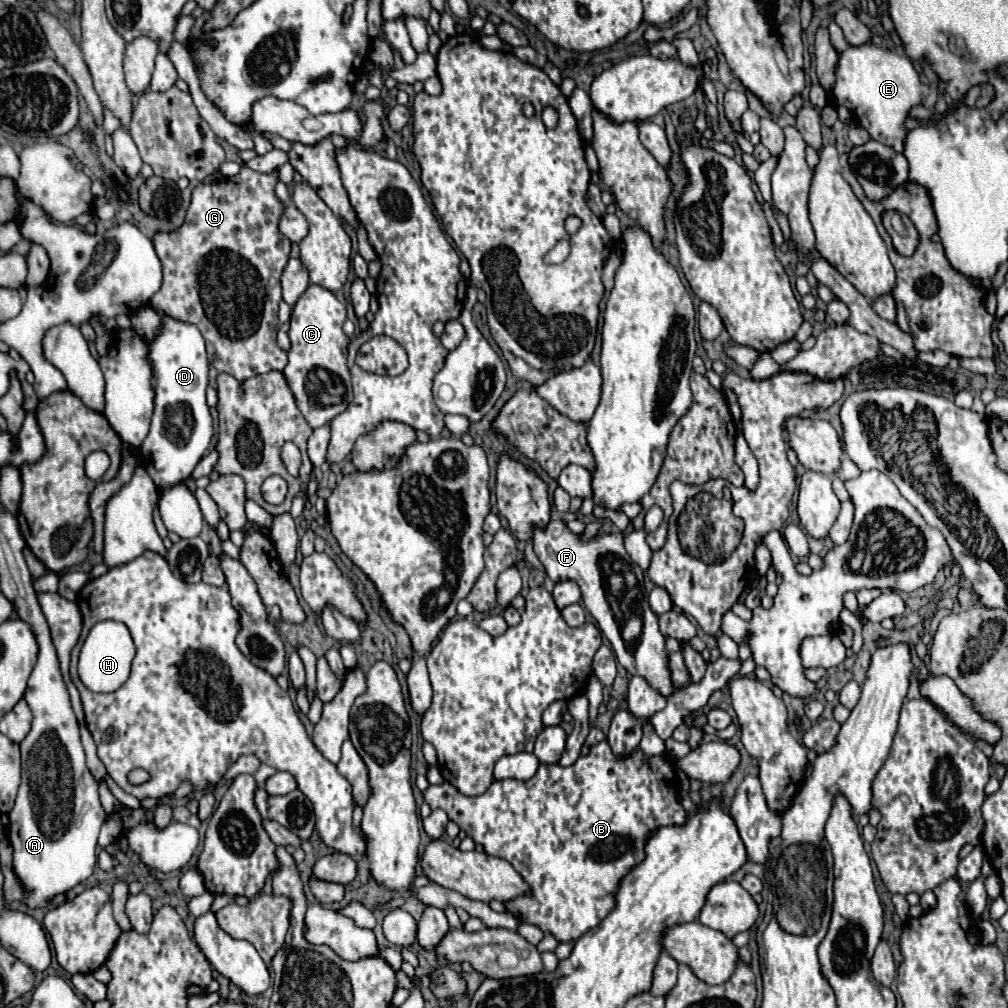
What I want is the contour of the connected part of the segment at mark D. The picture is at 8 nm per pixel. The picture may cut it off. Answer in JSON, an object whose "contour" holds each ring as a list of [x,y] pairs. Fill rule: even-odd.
{"contour":[[[163,315],[163,333],[159,333],[149,347],[157,395],[151,431],[141,443],[141,457],[157,487],[163,489],[187,479],[211,445],[213,417],[207,407],[209,361],[199,329],[167,315]]]}

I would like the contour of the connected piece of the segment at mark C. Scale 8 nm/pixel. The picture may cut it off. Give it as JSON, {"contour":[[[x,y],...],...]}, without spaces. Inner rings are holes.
{"contour":[[[309,285],[307,291],[299,297],[299,301],[293,307],[291,313],[291,329],[289,329],[289,339],[291,339],[291,349],[289,349],[289,363],[283,371],[299,411],[303,413],[305,421],[311,427],[321,427],[329,423],[335,415],[341,413],[341,405],[323,405],[319,399],[311,399],[307,393],[307,377],[315,369],[325,369],[331,373],[331,377],[341,379],[343,387],[347,389],[347,397],[351,399],[351,375],[347,369],[347,345],[349,337],[343,333],[343,323],[347,319],[345,305],[337,301],[337,297],[321,287],[321,285]]]}

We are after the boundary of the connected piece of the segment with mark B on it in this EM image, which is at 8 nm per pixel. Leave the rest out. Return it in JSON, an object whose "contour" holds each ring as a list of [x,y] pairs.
{"contour":[[[601,741],[597,745],[591,747],[591,753],[589,755],[581,755],[571,767],[561,767],[561,765],[541,765],[535,773],[535,777],[531,781],[517,781],[517,779],[503,779],[503,781],[493,781],[491,787],[483,793],[483,795],[477,795],[477,797],[467,797],[467,795],[461,795],[451,783],[443,783],[443,785],[431,785],[425,793],[423,793],[425,801],[429,803],[431,809],[443,809],[451,821],[455,821],[475,843],[483,845],[485,847],[485,853],[489,855],[495,855],[495,857],[501,857],[505,861],[509,861],[515,871],[525,879],[525,883],[529,883],[529,891],[525,895],[519,895],[517,899],[511,899],[505,903],[507,911],[513,913],[513,915],[521,915],[523,923],[529,923],[529,925],[535,925],[539,927],[543,933],[549,933],[553,935],[559,943],[573,943],[577,941],[581,935],[585,935],[589,929],[597,927],[597,923],[601,923],[601,919],[607,917],[607,913],[613,909],[615,905],[615,891],[617,891],[617,885],[621,881],[621,877],[631,869],[635,867],[637,863],[643,861],[645,853],[643,853],[643,845],[649,837],[649,833],[653,833],[657,827],[661,825],[679,825],[685,821],[687,813],[685,809],[679,805],[679,799],[677,799],[677,781],[675,781],[675,769],[671,765],[671,759],[667,755],[661,755],[661,757],[651,757],[651,759],[645,759],[641,751],[635,751],[633,755],[625,757],[625,759],[617,759],[613,753],[611,753],[611,747],[607,741]]]}

